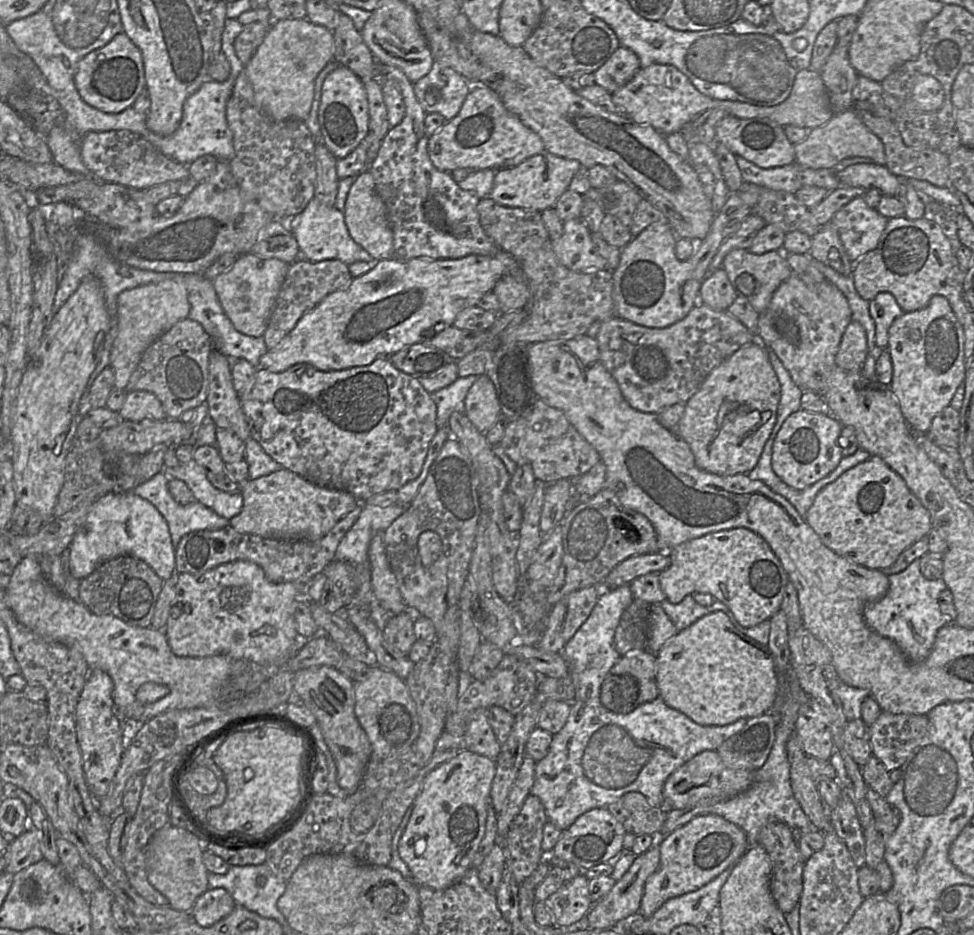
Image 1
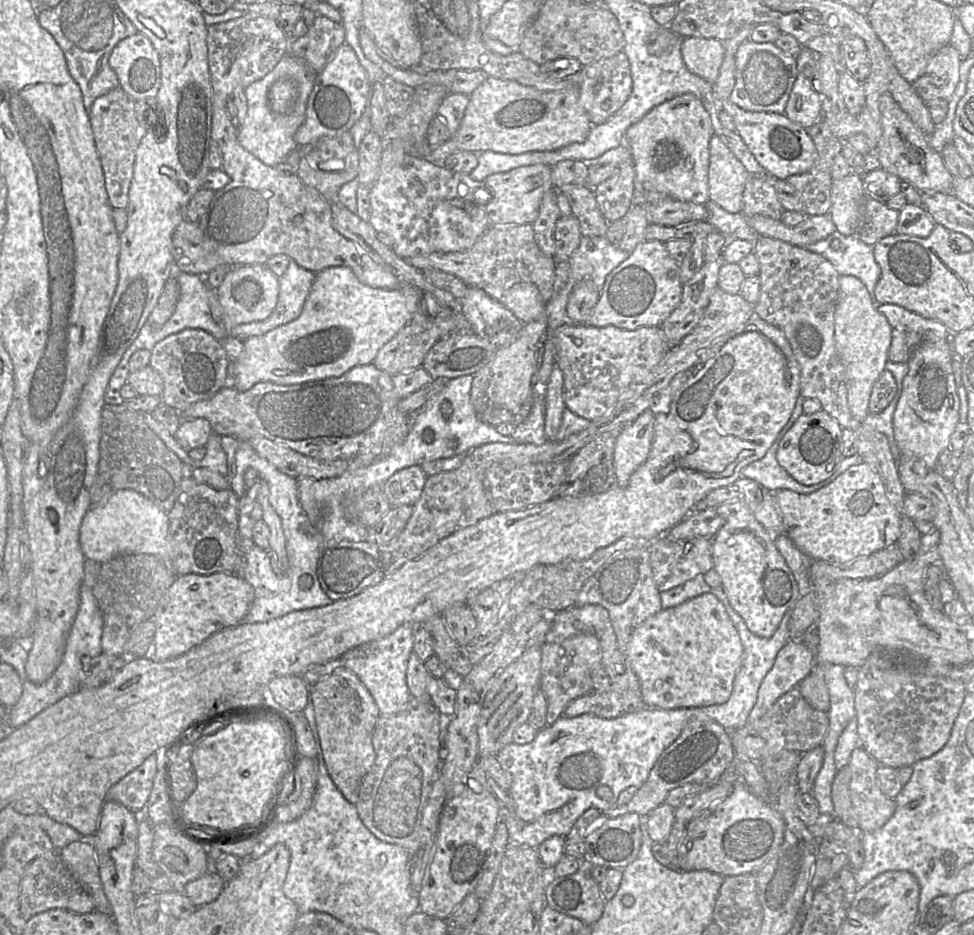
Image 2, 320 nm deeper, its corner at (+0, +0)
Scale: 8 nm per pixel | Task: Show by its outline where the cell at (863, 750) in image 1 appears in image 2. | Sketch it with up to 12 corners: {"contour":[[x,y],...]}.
{"contour":[[852,752],[850,799],[860,833],[881,828],[896,803],[877,782],[879,763]]}

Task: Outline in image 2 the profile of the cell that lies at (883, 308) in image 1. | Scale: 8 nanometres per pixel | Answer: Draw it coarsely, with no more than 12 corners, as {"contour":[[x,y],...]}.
{"contour":[[895,304],[878,311],[891,326],[888,360],[908,363],[917,347],[949,341],[943,323]]}

